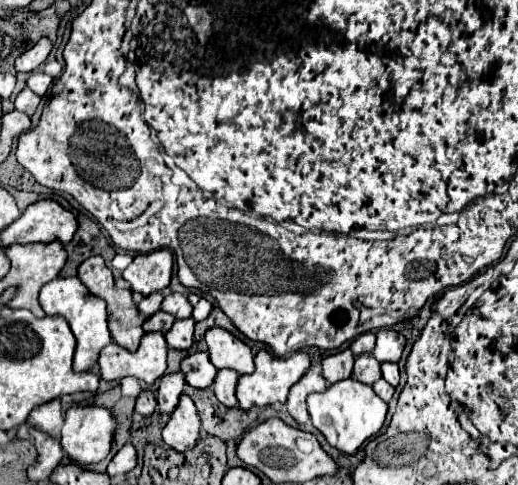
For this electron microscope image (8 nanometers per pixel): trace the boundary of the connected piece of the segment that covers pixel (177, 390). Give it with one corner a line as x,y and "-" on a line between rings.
170,373
170,375
164,375
160,381
162,381
162,385
156,393
158,413
172,413
178,405
182,391
184,391
186,379
182,373

